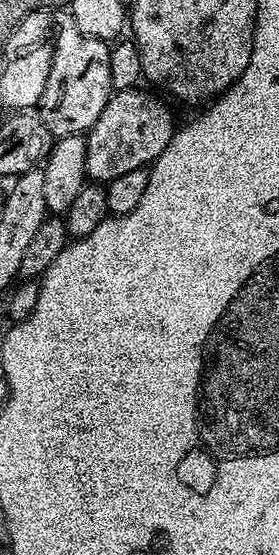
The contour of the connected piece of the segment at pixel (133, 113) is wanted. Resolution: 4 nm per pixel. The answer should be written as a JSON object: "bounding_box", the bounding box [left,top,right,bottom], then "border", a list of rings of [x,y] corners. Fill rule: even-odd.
{"bounding_box":[86,87,178,182],"border":[[[143,87],[113,91],[108,97],[98,122],[86,133],[87,179],[92,182],[107,182],[126,174],[126,170],[148,168],[153,160],[163,157],[166,146],[171,144],[178,121],[172,112],[159,100],[155,91],[143,92]]]}

